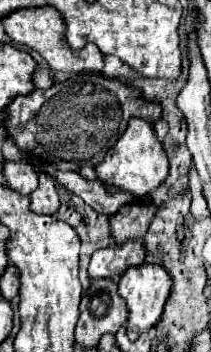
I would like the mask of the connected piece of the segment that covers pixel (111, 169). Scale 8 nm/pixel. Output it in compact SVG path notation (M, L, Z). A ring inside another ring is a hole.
M132 118L128 122L126 132L120 136L120 140L110 148L104 156L104 160L96 166L98 180L106 186L118 186L120 190L126 190L138 198L146 196L154 188L158 188L164 178L168 176L168 158L166 152L152 128L150 122L142 118Z

